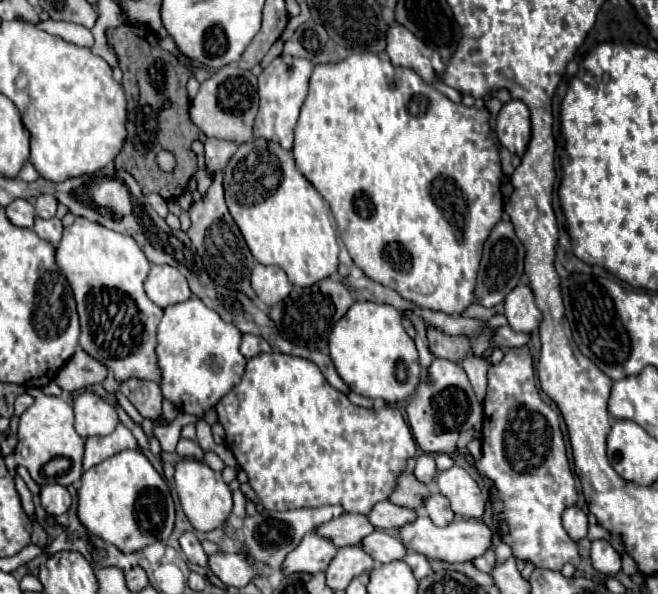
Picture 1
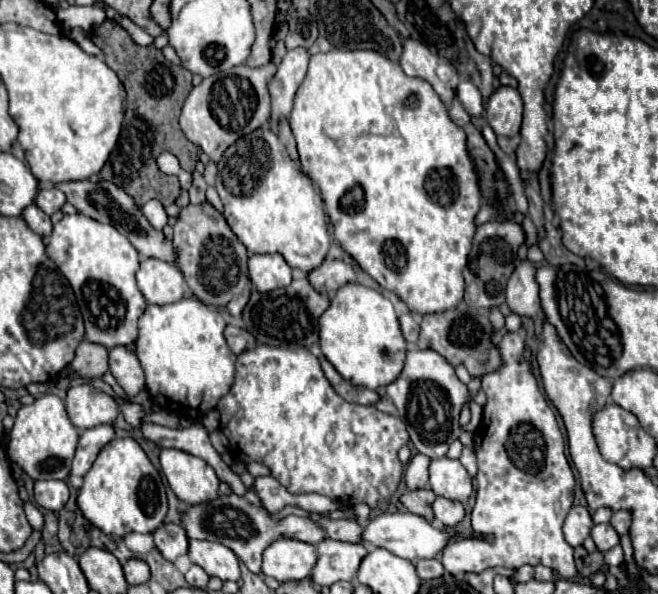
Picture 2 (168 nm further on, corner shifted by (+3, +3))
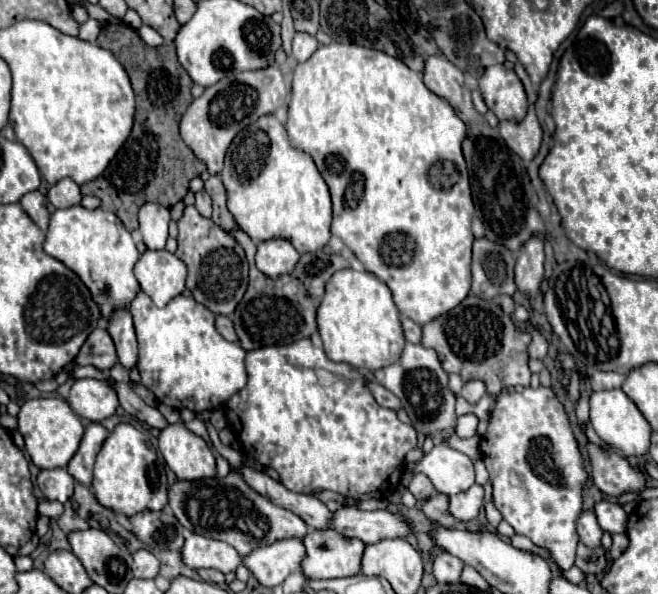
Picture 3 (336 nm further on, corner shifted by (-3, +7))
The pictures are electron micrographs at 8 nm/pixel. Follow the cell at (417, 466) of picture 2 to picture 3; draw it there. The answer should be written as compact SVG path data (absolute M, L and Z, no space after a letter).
M415 473L413 479L409 481L409 491L415 495L417 501L425 501L435 491L435 487L433 487L433 483L429 483L427 475Z

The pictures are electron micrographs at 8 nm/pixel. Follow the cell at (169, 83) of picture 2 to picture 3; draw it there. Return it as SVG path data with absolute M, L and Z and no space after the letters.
M125 23L103 25L101 35L97 37L97 45L109 49L129 73L137 99L137 111L135 111L133 131L125 141L125 145L119 149L119 153L103 171L103 175L81 185L81 193L99 197L105 203L105 207L111 209L125 223L129 231L133 231L137 227L137 213L143 203L155 201L167 207L175 205L185 197L189 181L193 177L199 177L207 169L205 163L201 163L193 155L193 151L185 147L179 135L181 115L193 101L191 97L193 81L189 79L189 73L181 67L173 43L165 43L161 47L149 47L137 35L137 31Z

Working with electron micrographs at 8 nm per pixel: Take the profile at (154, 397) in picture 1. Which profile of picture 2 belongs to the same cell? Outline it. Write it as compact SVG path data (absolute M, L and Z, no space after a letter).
M125 345L113 347L109 351L109 367L111 367L113 377L117 379L117 383L125 389L125 393L129 397L133 397L145 389L143 369L139 365L137 355L129 347L125 347Z

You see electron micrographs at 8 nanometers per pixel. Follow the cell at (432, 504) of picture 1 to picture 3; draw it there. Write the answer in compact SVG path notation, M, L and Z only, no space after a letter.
M473 485L463 493L449 497L449 511L457 521L473 521L483 503L483 487Z

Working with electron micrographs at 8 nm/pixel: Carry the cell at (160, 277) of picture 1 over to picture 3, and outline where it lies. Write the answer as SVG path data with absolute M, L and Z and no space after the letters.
M145 251L135 265L135 277L157 307L185 291L187 267L169 251Z

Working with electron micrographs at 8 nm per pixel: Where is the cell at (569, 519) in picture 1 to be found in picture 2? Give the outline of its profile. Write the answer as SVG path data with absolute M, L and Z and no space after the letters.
M581 505L571 507L571 511L569 511L567 519L565 519L565 525L563 525L565 541L567 541L571 547L583 545L583 541L589 537L591 527L593 527L591 513L589 513L585 507L581 507Z

